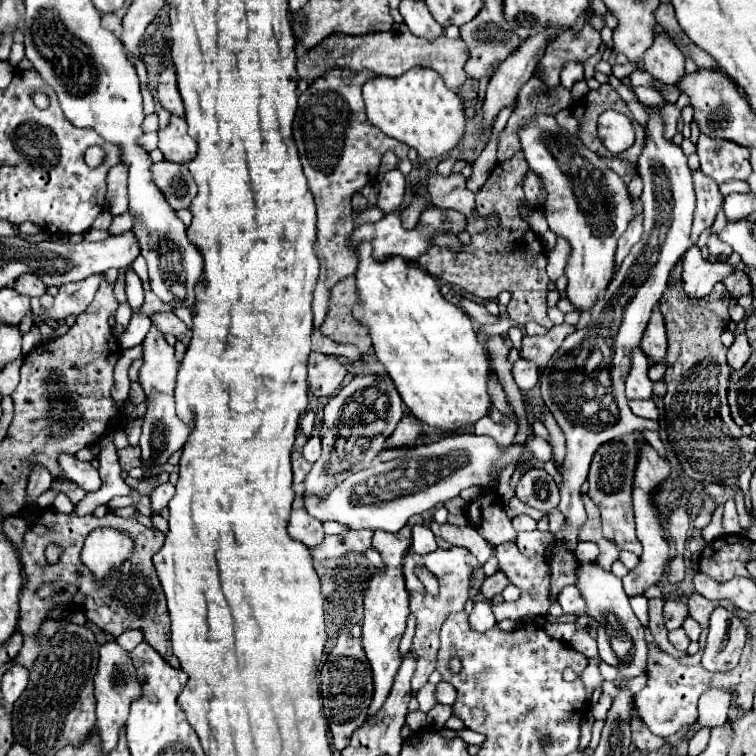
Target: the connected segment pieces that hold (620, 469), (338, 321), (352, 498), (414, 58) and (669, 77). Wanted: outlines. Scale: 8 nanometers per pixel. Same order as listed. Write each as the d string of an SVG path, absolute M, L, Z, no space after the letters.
M631 432L617 440L609 440L599 446L593 456L589 468L589 498L599 506L601 520L603 520L603 536L617 546L617 550L629 550L633 554L641 554L641 542L635 536L635 522L631 510L631 492L633 492L633 478L635 466L639 460L641 446L647 444L643 432Z
M347 276L331 288L329 312L321 326L321 332L339 344L353 344L361 356L371 348L371 338L363 326L351 318L351 306L355 304L355 278Z
M449 434L433 444L421 444L407 458L395 458L391 462L373 462L367 470L351 474L327 498L305 498L303 506L317 520L335 520L353 530L369 528L369 530L385 530L399 532L407 518L413 514L423 514L447 500L459 496L461 490L469 486L479 486L487 490L497 490L501 472L517 462L525 452L531 452L535 460L549 462L553 458L553 446L533 434L525 444L511 444L501 448L489 436L477 434Z
M395 22L393 28L387 32L375 32L365 36L333 34L325 38L319 46L311 48L297 60L297 74L301 80L311 84L315 78L323 76L327 70L333 68L349 68L353 72L371 70L379 76L401 76L403 72L415 66L423 66L439 72L445 80L445 86L457 90L467 80L467 74L463 70L465 62L467 62L467 46L463 46L461 40L451 40L445 34L441 34L435 40L425 40L415 36L411 30L407 30L403 22Z
M667 34L655 36L655 42L643 56L643 62L645 70L663 84L677 84L685 76L685 56Z

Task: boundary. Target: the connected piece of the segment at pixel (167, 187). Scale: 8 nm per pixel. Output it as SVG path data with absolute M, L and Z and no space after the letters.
M163 160L153 164L153 170L155 170L155 182L159 182L159 188L163 190L167 202L171 202L175 210L189 208L193 196L197 194L197 186L187 166Z

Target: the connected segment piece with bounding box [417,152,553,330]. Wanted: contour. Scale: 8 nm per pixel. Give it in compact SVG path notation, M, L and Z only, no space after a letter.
M523 152L515 154L515 158L507 162L499 162L491 176L487 178L485 186L475 192L475 206L479 210L479 216L499 214L501 228L489 230L485 234L475 234L469 246L463 246L459 254L453 254L449 248L431 246L417 262L421 268L425 268L435 278L443 278L449 284L457 284L463 290L475 294L481 300L495 300L499 292L509 290L511 302L509 302L509 318L517 324L537 322L545 326L547 330L553 328L553 322L547 318L547 252L541 244L541 238L531 232L529 224L521 220L517 206L529 204L523 196L523 176L527 174L527 160Z

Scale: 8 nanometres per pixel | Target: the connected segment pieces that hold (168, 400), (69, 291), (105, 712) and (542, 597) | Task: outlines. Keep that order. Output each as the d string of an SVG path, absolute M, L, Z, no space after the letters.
M151 326L143 340L143 360L145 364L141 366L139 380L147 394L147 412L143 416L143 432L141 432L139 448L143 462L143 480L151 480L151 478L159 478L161 474L151 474L149 470L155 466L165 466L171 454L183 448L191 430L187 430L187 426L183 426L183 422L175 414L175 400L173 400L173 388L177 376L175 350L171 344L167 344L165 334L157 326Z
M93 274L85 280L79 280L79 282L69 282L65 286L59 288L59 294L55 296L55 302L53 302L53 308L45 310L47 316L51 318L67 318L69 314L81 314L89 302L93 300L99 284L101 284L101 278L103 274Z
M117 640L105 642L99 650L99 668L95 674L95 700L97 700L97 724L95 732L101 736L103 752L111 752L117 746L117 736L121 726L127 722L129 706L139 696L139 682L135 678L135 668L131 664L129 652L125 652Z
M505 542L499 544L495 548L495 556L499 560L499 570L503 574L507 574L509 582L515 584L521 590L519 600L515 602L503 602L503 604L495 604L493 606L493 614L497 618L497 622L501 620L521 620L521 618L533 618L533 616L545 616L549 610L549 586L551 586L551 566L543 560L543 556L533 556L533 558L525 558L515 542Z

